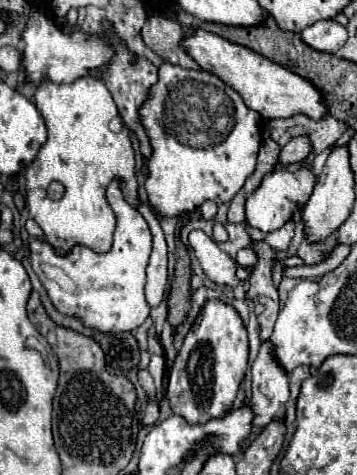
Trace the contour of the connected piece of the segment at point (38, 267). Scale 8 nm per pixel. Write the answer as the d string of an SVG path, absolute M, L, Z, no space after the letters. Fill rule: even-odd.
M113 180L107 188L107 200L117 216L113 248L107 254L95 254L83 246L75 246L69 254L59 256L51 244L33 240L29 244L29 260L33 271L45 286L55 308L67 316L77 316L85 326L99 332L129 332L145 322L149 304L145 302L145 268L151 254L151 234L145 218L123 198L120 182Z

